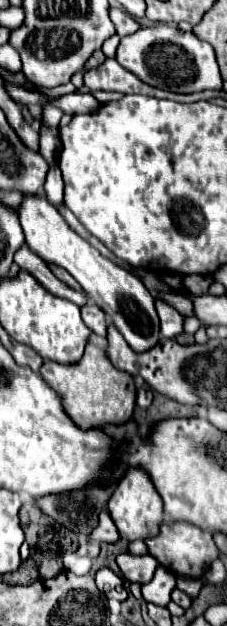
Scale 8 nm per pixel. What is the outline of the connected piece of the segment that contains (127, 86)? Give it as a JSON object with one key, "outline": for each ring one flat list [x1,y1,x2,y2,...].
{"outline":[[105,60,101,66,85,72,85,86,93,90,115,90,121,94,145,94,155,98,171,98,177,102,193,102,193,100,205,100,205,92,197,94,173,94,159,88,153,88,145,82,141,82,135,74,127,72,123,66,117,64,117,60]]}

